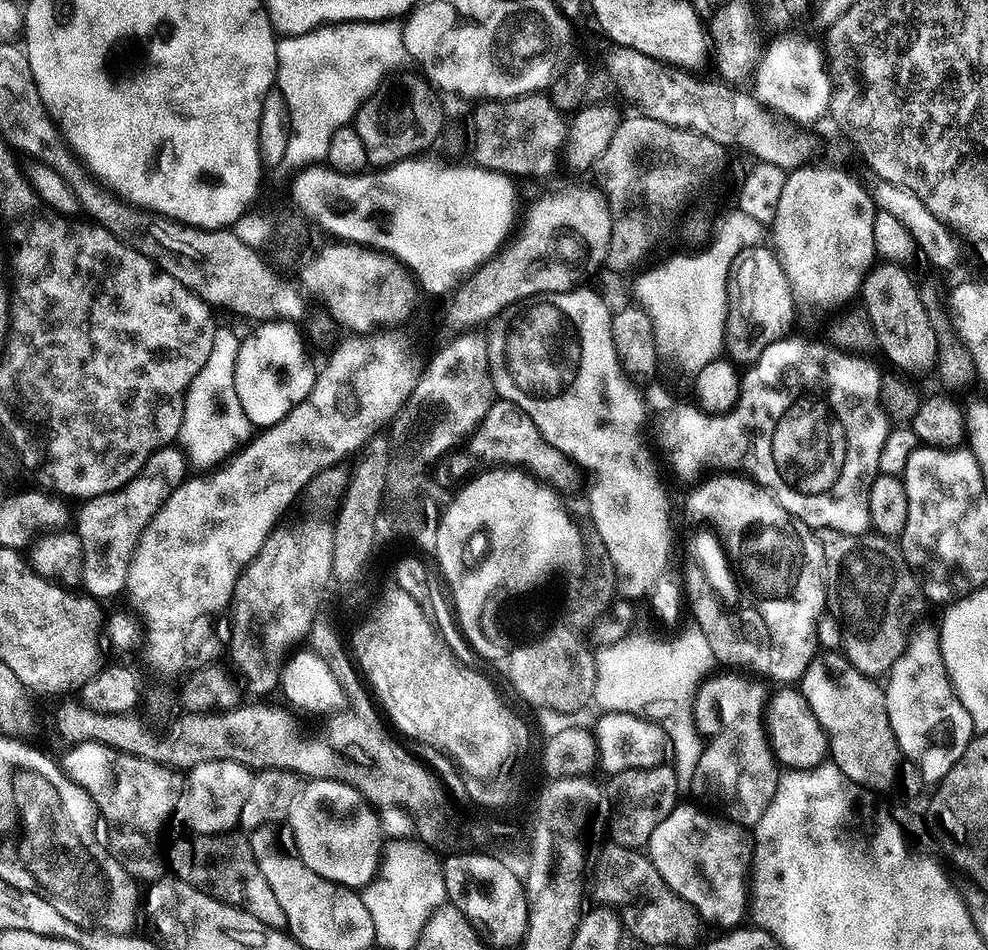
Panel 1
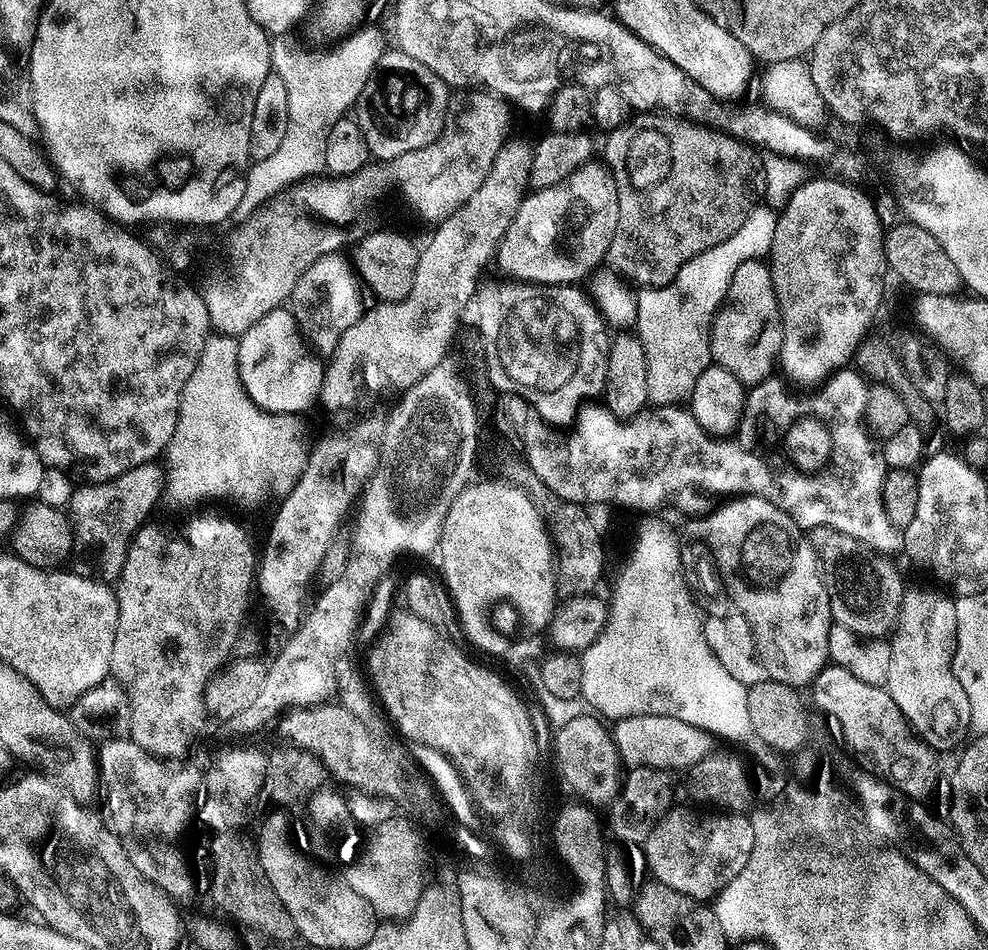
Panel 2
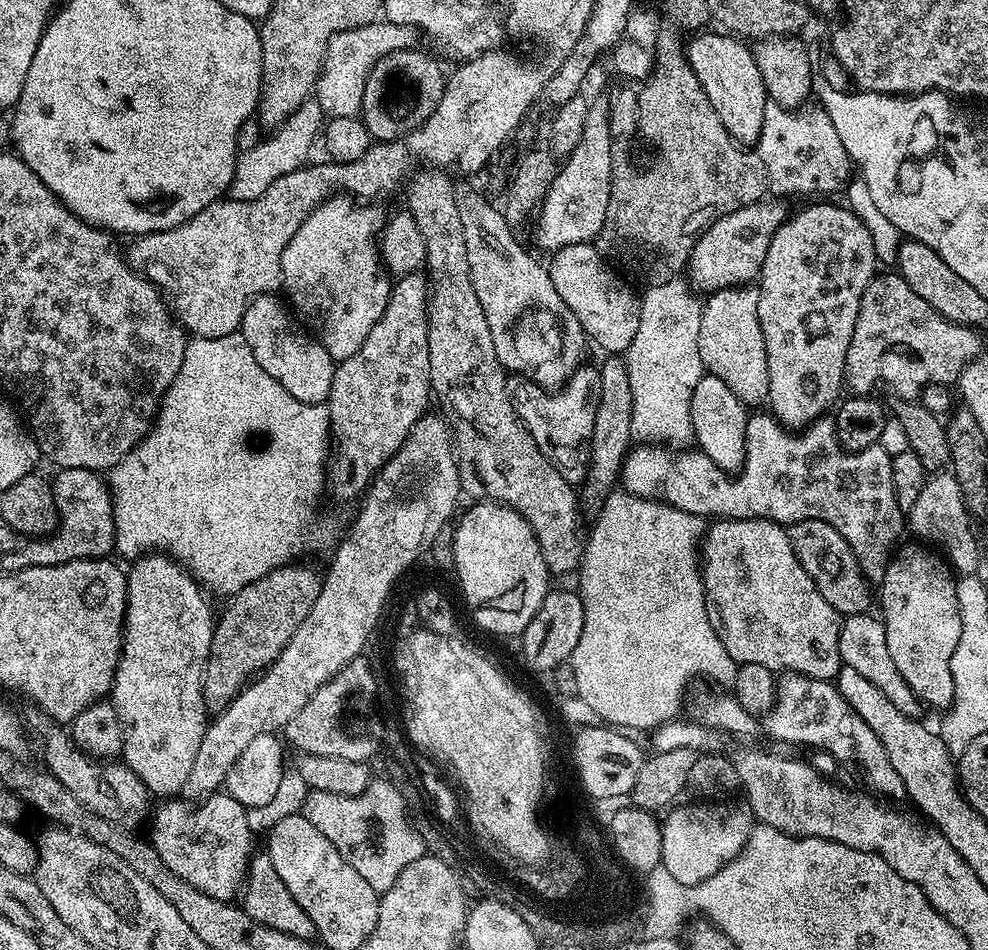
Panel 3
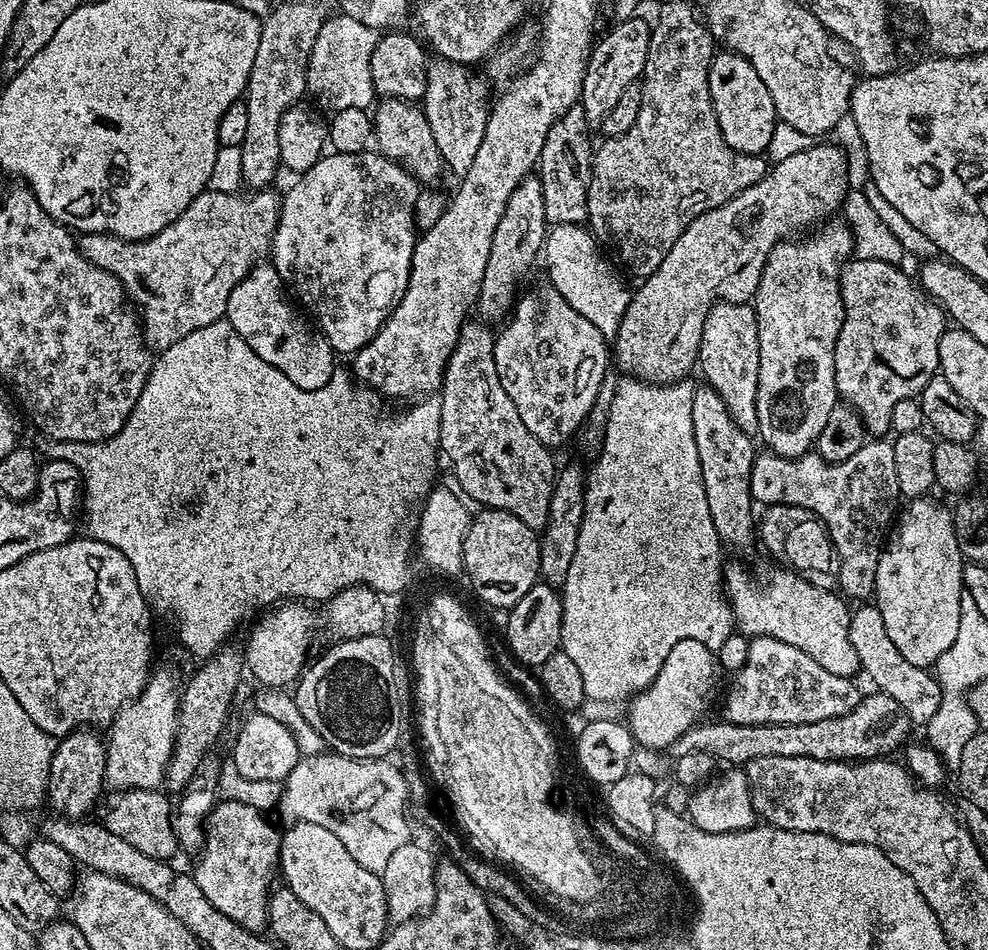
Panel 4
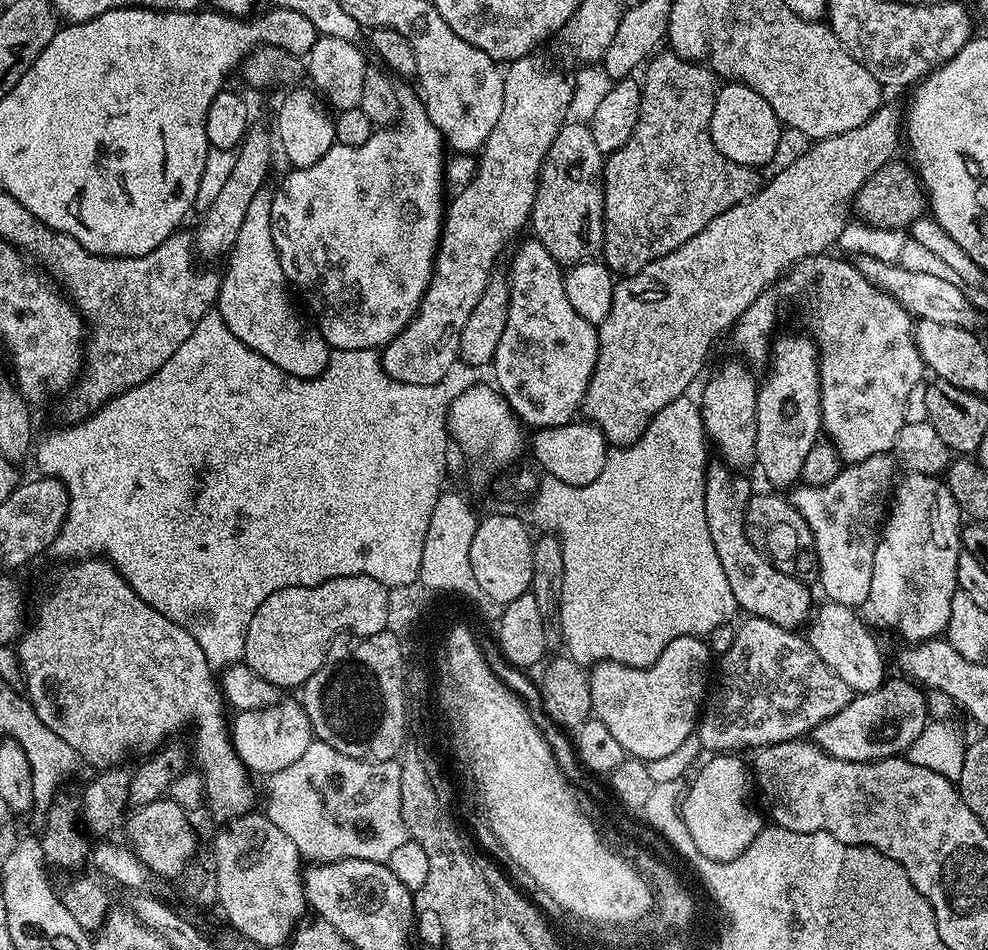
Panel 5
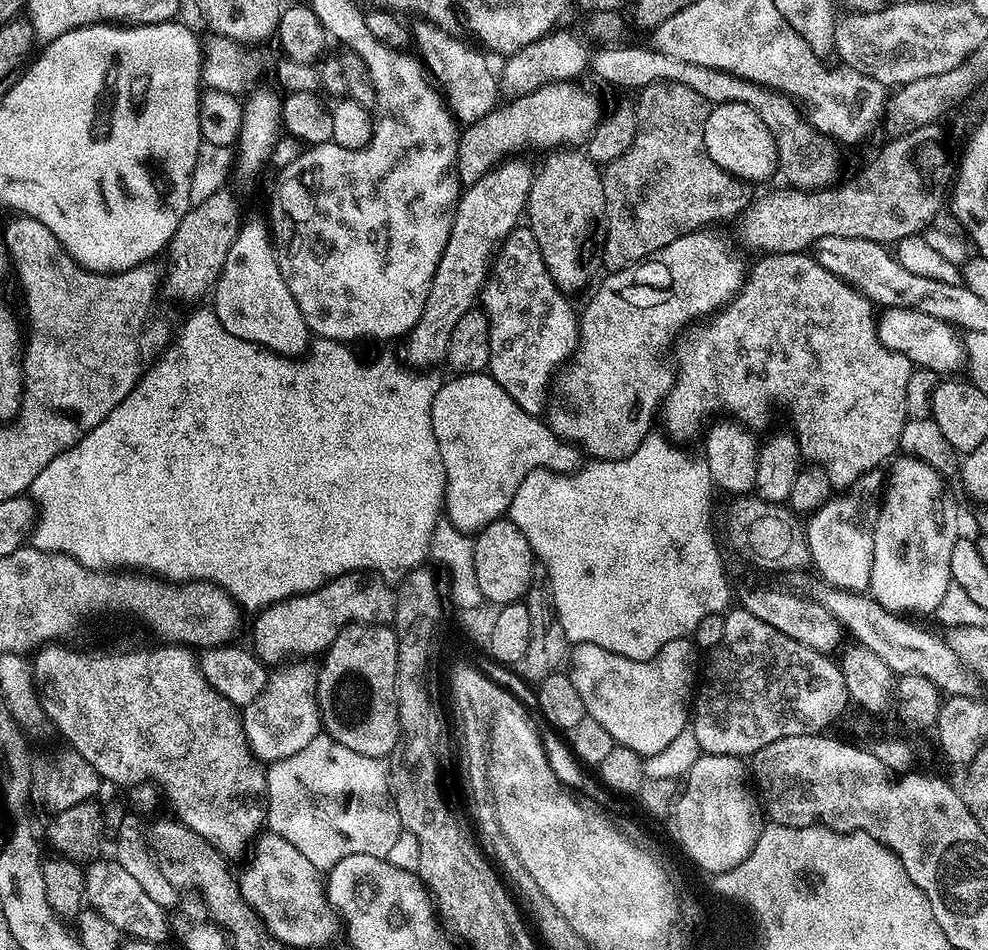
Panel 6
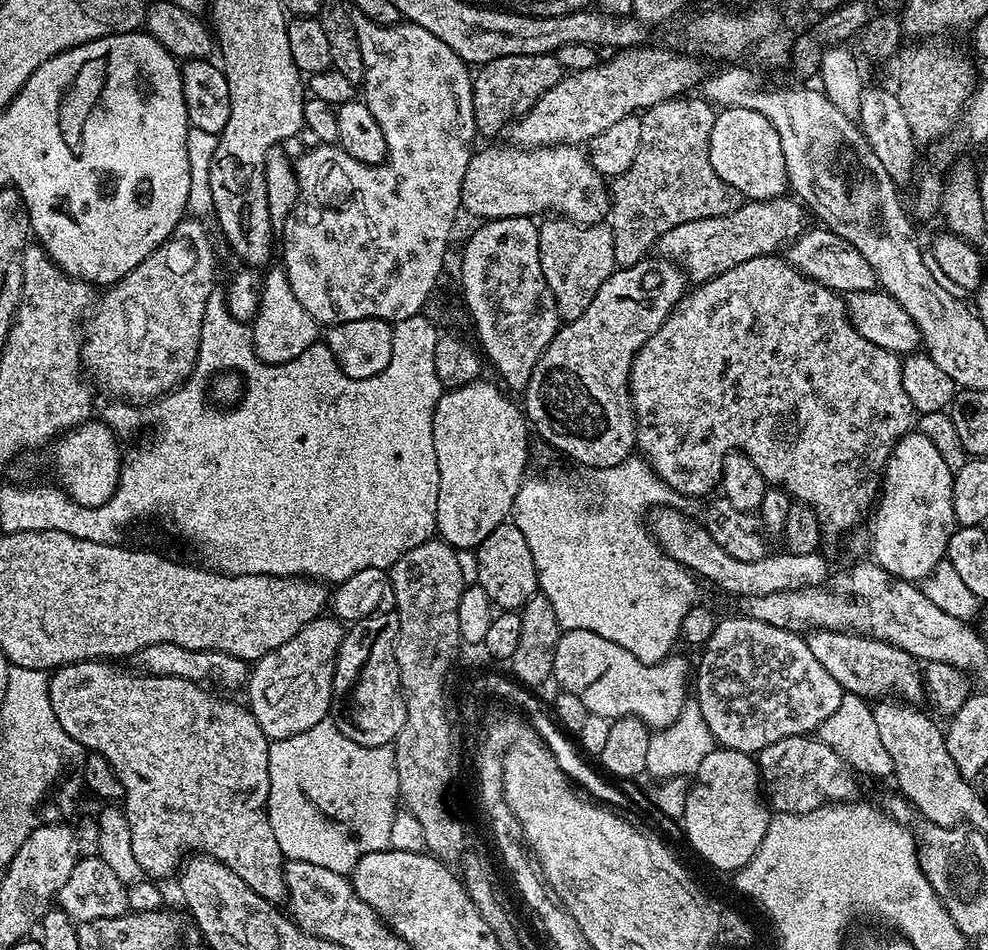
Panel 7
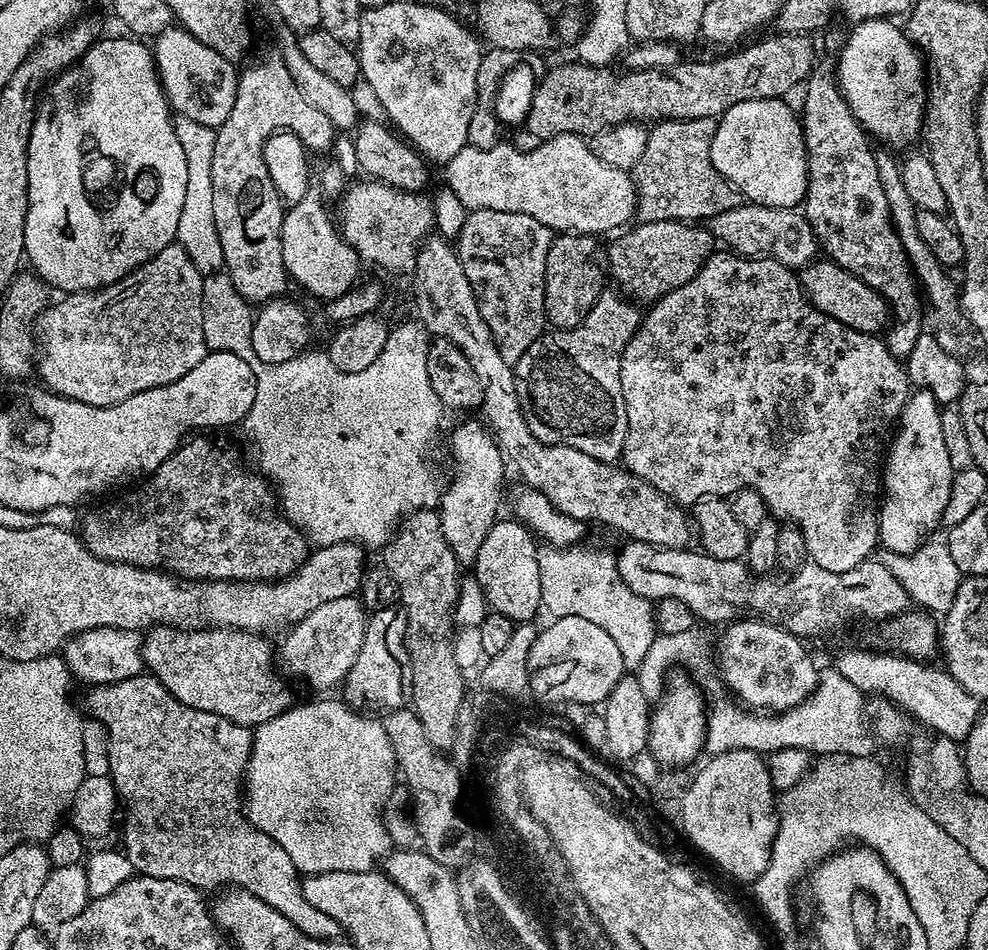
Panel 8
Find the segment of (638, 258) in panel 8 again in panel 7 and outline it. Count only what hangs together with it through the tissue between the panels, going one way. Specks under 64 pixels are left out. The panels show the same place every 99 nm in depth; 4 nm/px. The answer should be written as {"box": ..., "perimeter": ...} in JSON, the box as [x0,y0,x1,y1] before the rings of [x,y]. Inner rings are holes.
{"box":[655,195,806,285],"perimeter":[[[782,195],[773,200],[750,200],[734,210],[734,214],[682,222],[682,226],[674,226],[674,230],[668,230],[656,240],[655,255],[672,261],[693,285],[697,285],[713,280],[718,274],[726,274],[726,270],[734,270],[734,266],[742,266],[742,262],[750,262],[750,258],[779,253],[806,230],[803,203],[796,198],[788,199],[787,195]]]}

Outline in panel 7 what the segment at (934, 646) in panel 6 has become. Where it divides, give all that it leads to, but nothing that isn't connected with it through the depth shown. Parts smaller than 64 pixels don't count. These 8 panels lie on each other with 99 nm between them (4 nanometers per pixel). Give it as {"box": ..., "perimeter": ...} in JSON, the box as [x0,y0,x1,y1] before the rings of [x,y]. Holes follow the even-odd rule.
{"box":[646,506,828,598],"perimeter":[[[674,506],[653,509],[646,520],[648,531],[668,557],[674,558],[701,579],[708,578],[716,587],[739,598],[784,592],[786,589],[819,587],[826,581],[828,566],[821,553],[794,554],[780,550],[778,554],[766,554],[757,562],[741,562],[726,554],[714,538],[702,526],[691,526],[689,520]]]}

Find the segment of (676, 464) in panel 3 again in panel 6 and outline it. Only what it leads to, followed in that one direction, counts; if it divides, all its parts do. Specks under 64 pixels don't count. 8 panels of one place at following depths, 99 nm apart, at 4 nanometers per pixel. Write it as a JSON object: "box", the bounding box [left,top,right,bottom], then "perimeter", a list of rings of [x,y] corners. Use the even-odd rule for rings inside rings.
{"box":[806,491,874,593],"perimeter":[[[849,491],[839,500],[833,498],[828,503],[811,515],[807,521],[806,531],[808,534],[808,549],[812,555],[811,567],[817,568],[824,582],[834,588],[841,588],[842,591],[867,593],[869,591],[870,570],[874,570],[874,534],[871,527],[874,523],[874,500],[868,492]]]}

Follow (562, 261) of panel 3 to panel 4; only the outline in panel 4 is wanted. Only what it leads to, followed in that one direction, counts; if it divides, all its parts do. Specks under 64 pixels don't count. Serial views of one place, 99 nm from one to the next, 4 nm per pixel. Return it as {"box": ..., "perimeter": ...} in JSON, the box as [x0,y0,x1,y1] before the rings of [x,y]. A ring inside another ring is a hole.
{"box":[542,224,631,338],"perimeter":[[[556,224],[549,229],[549,234],[544,243],[542,262],[546,264],[547,281],[552,288],[558,290],[572,309],[576,310],[585,320],[591,322],[602,331],[605,338],[615,337],[621,326],[623,317],[631,300],[631,289],[627,288],[625,282],[616,272],[616,267],[607,255],[596,243],[595,237],[581,225],[576,224]]]}

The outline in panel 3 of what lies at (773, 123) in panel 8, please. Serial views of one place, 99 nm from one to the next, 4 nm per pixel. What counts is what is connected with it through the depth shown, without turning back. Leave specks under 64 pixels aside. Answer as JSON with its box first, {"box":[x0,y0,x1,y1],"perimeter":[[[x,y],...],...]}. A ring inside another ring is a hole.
{"box":[686,31,768,146],"perimeter":[[[701,31],[686,44],[688,61],[694,74],[702,82],[702,90],[706,90],[706,98],[710,98],[710,106],[718,110],[718,118],[722,118],[722,126],[745,146],[755,145],[762,134],[763,111],[768,102],[768,92],[764,89],[762,74],[756,65],[756,58],[751,47],[747,48],[743,39],[732,34],[721,34],[719,31]]]}

